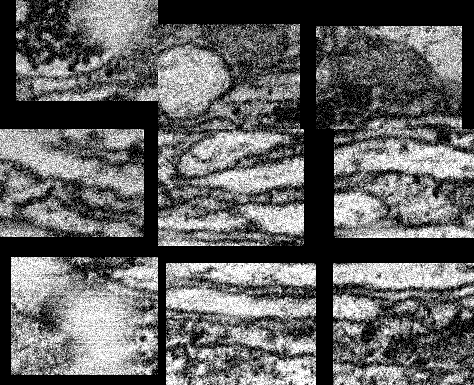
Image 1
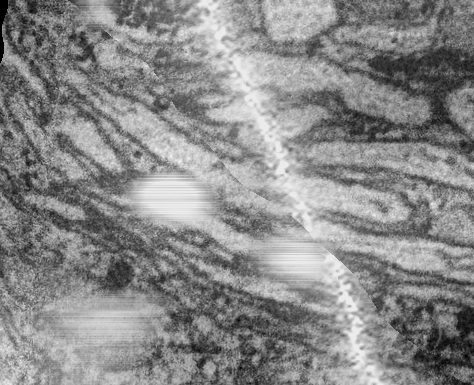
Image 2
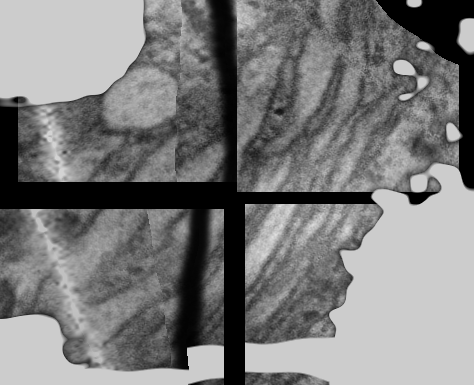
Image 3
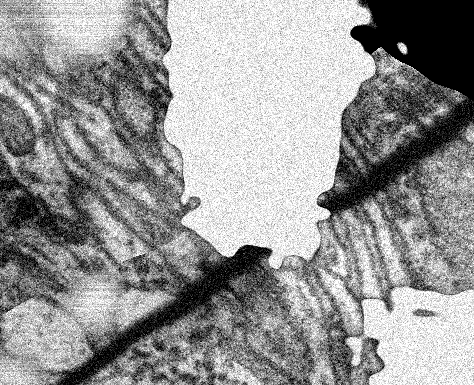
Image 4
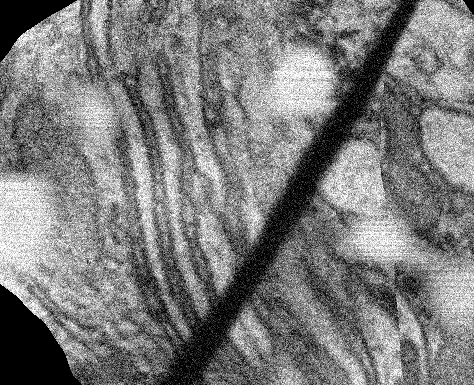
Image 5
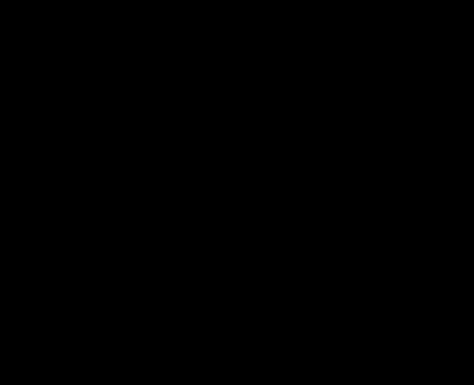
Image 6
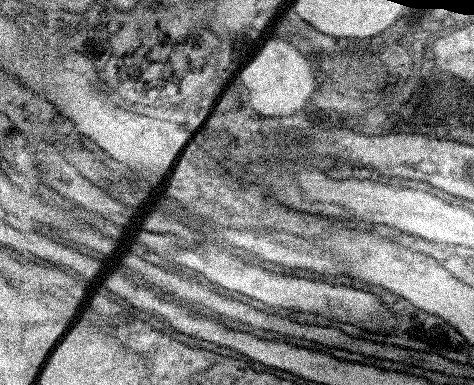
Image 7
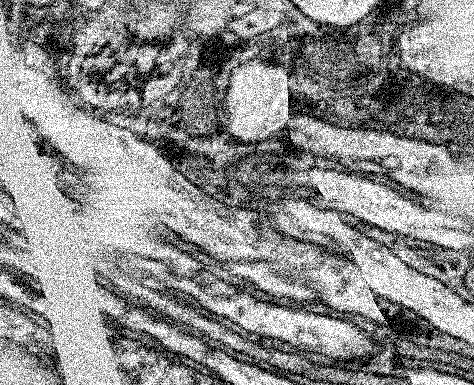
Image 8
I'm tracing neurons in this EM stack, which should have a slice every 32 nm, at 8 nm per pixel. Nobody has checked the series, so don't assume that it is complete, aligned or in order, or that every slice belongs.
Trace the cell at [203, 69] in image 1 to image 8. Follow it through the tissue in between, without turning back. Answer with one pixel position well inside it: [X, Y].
[262, 103]

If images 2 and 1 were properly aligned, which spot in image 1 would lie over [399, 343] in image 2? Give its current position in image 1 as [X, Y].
[364, 343]

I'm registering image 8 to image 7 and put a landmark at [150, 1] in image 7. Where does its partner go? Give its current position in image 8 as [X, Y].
[120, 2]

